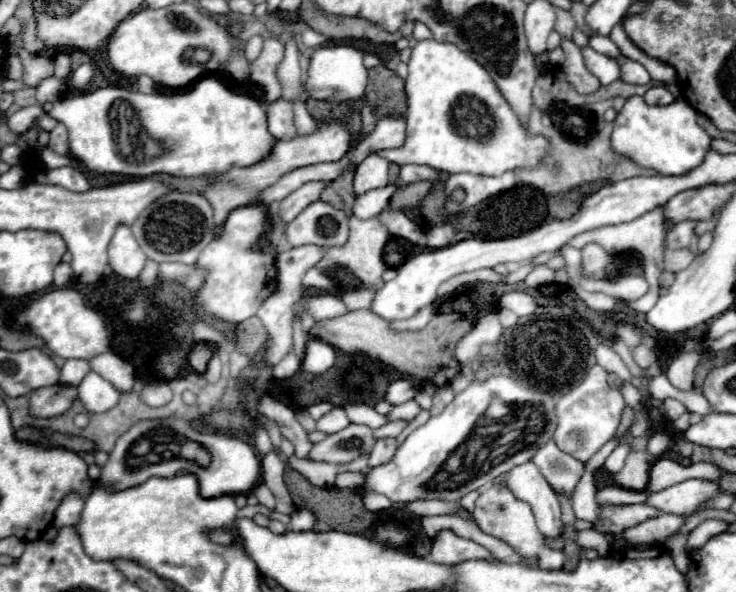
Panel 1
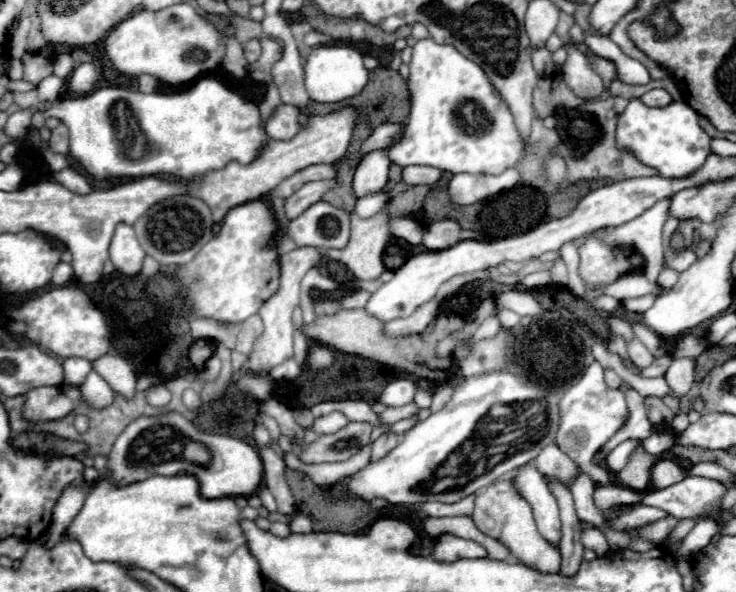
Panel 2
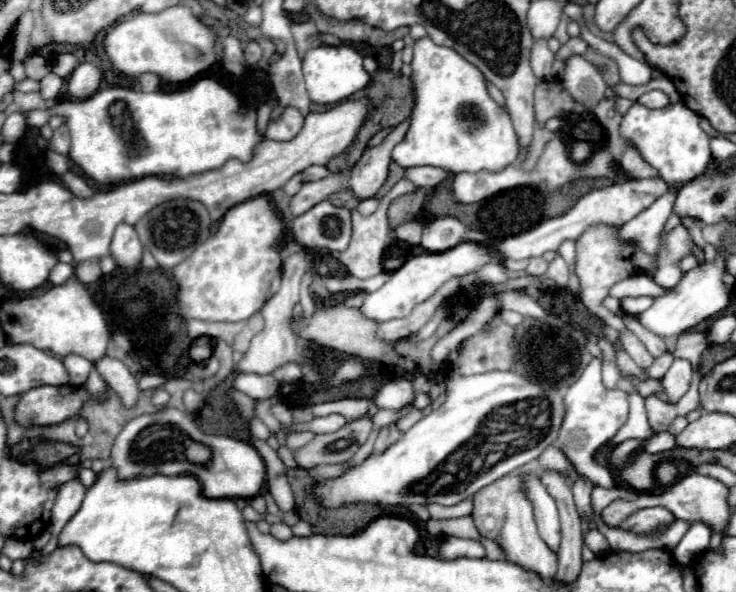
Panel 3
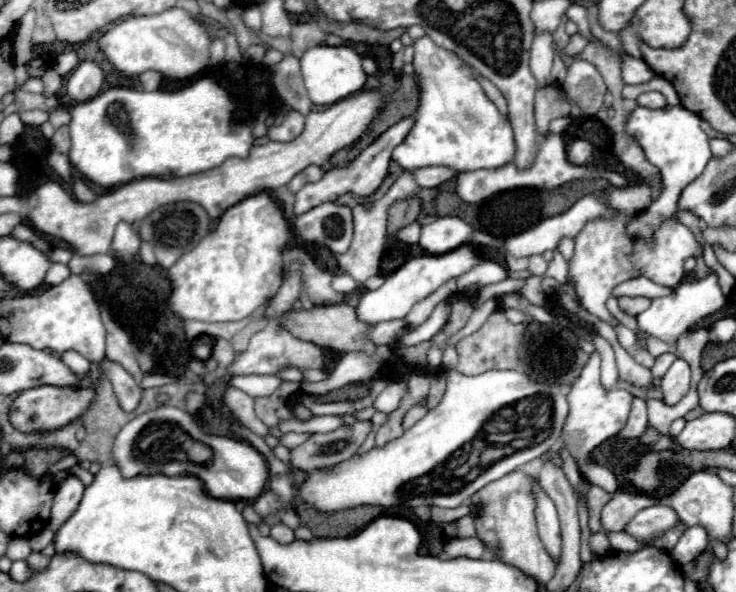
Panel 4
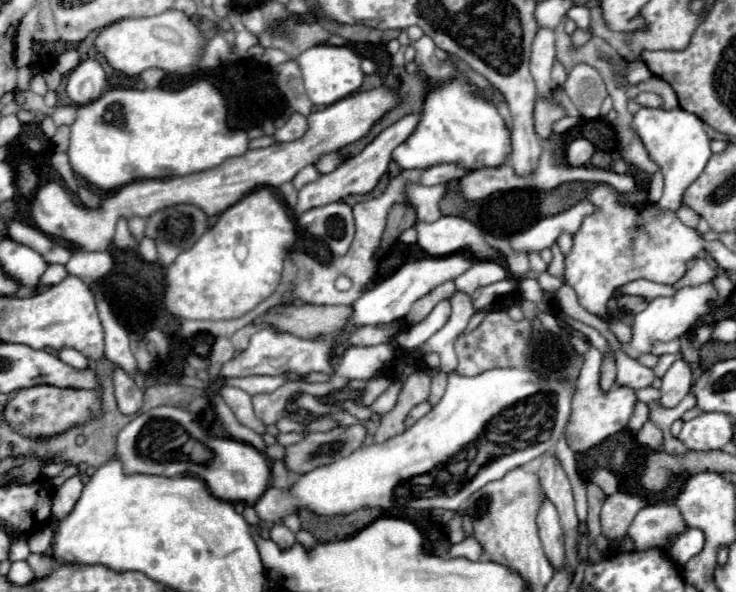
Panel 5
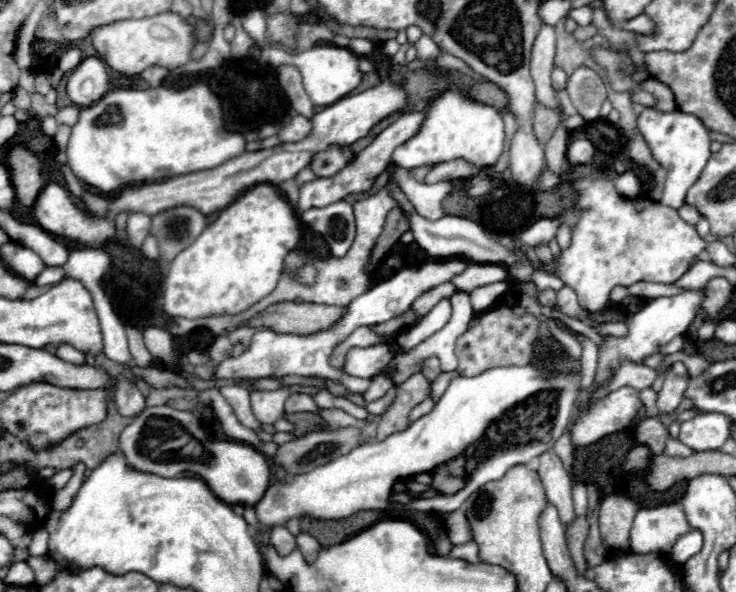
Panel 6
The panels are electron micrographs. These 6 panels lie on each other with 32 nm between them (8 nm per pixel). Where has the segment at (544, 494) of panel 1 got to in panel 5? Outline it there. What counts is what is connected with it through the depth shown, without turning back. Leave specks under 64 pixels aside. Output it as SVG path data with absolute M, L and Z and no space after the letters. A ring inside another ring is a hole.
M544 498L544 504L538 512L538 528L544 552L554 570L566 568L566 554L564 554L564 532L560 528L558 512L550 500Z

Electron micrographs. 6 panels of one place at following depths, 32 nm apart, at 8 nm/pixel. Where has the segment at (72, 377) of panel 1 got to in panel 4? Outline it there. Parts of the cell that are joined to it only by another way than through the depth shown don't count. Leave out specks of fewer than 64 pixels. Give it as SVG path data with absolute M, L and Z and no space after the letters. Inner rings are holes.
M74 350L64 352L60 358L62 358L62 362L68 364L68 366L72 368L72 372L76 372L78 376L84 376L84 374L90 372L90 362L88 362L84 356L80 356L78 352L74 352Z

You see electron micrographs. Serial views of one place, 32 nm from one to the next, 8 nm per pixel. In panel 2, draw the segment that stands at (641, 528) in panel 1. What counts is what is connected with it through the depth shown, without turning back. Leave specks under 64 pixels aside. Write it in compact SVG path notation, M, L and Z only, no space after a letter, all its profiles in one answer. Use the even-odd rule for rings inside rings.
M668 516L668 520L658 520L656 524L652 524L652 526L648 526L648 528L642 528L642 530L636 530L636 532L632 532L632 534L636 534L636 536L642 536L642 538L648 538L648 540L652 540L652 542L662 542L664 538L666 538L666 534L676 526L676 518L672 518L672 516Z

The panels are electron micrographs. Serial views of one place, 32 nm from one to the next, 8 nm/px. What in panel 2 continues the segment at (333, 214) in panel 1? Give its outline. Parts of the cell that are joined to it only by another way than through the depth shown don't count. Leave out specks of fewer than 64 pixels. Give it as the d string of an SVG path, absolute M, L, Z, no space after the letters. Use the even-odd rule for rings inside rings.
M316 202L296 220L288 222L286 236L298 246L316 246L316 248L344 248L350 236L350 214L346 210L334 208L330 202Z

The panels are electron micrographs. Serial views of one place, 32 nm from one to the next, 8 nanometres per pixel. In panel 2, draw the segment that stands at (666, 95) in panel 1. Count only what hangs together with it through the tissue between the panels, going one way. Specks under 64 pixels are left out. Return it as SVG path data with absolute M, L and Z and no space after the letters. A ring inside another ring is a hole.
M650 90L648 94L644 94L640 98L646 106L652 106L652 108L662 108L662 106L668 106L672 102L670 94L666 90Z

